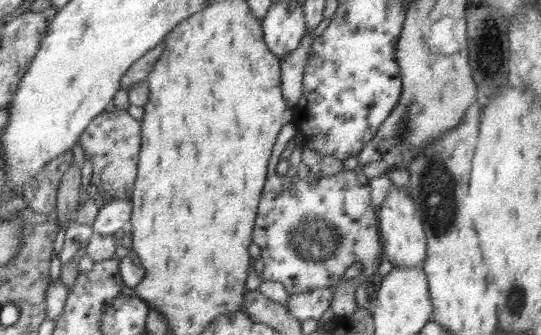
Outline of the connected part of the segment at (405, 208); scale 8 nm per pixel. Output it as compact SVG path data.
M390 185L388 196L377 209L377 219L383 253L390 266L422 267L426 258L427 237L421 216L408 192L398 185Z

